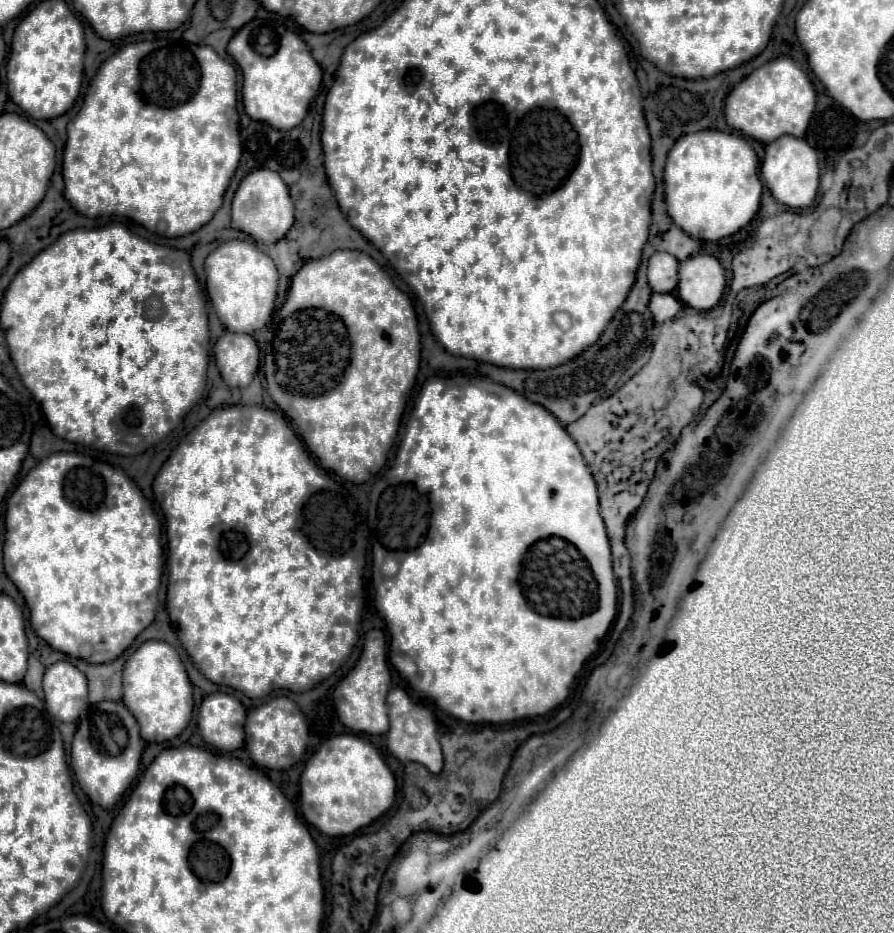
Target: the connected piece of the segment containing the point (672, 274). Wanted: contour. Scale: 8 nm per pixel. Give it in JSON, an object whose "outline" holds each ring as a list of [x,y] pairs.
{"outline":[[[656,252],[648,262],[648,282],[654,292],[672,292],[678,284],[678,260],[672,254]]]}

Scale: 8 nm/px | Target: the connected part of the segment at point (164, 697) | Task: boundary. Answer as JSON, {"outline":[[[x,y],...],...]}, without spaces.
{"outline":[[[148,640],[144,642],[124,664],[122,672],[124,704],[132,710],[140,724],[140,736],[146,742],[166,742],[176,738],[190,722],[194,710],[192,682],[184,670],[184,664],[168,642]]]}

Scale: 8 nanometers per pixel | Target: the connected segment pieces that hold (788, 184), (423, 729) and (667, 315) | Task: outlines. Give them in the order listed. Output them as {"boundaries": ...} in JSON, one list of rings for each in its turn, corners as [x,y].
{"boundaries":[[[[782,136],[766,146],[766,156],[760,168],[760,176],[778,202],[790,208],[808,208],[818,192],[818,178],[820,178],[818,156],[806,140],[794,136]]],[[[392,688],[386,702],[388,702],[388,716],[390,716],[390,730],[386,734],[388,750],[398,760],[418,762],[418,764],[426,766],[432,774],[438,774],[444,766],[444,758],[442,758],[438,734],[436,734],[434,714],[422,702],[414,700],[404,688]]],[[[652,294],[650,298],[650,310],[658,324],[674,318],[680,312],[680,308],[682,308],[682,302],[672,294]]]]}

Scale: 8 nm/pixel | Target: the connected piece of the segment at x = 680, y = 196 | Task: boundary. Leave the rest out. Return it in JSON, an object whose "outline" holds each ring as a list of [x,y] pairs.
{"outline":[[[720,130],[684,134],[668,152],[664,168],[668,214],[696,240],[720,240],[736,234],[758,212],[761,196],[756,152],[736,134]]]}

